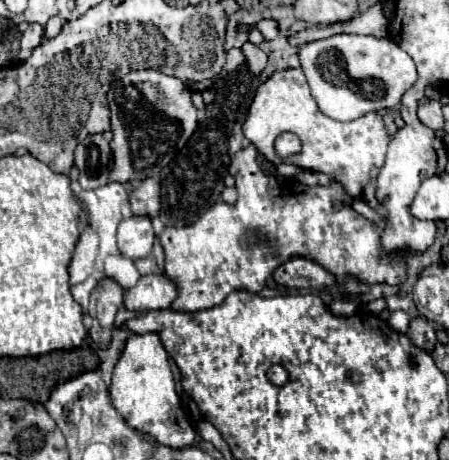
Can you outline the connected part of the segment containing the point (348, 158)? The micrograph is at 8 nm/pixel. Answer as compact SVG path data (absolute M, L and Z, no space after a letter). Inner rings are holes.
M301 68L275 72L257 88L253 104L249 108L249 116L243 124L243 136L275 166L281 162L289 162L303 170L323 172L337 180L351 198L359 198L365 186L373 178L377 178L389 144L389 134L385 130L383 118L377 112L369 112L351 122L339 122L325 116L317 108L317 102L309 92L309 84ZM281 132L295 132L303 142L303 152L289 156L287 160L279 158L275 154L273 142Z

